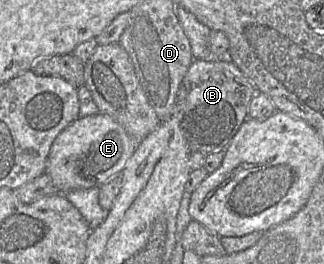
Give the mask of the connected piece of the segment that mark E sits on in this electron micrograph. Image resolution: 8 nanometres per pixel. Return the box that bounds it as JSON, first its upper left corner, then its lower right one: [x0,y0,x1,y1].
[45,113,137,194]

